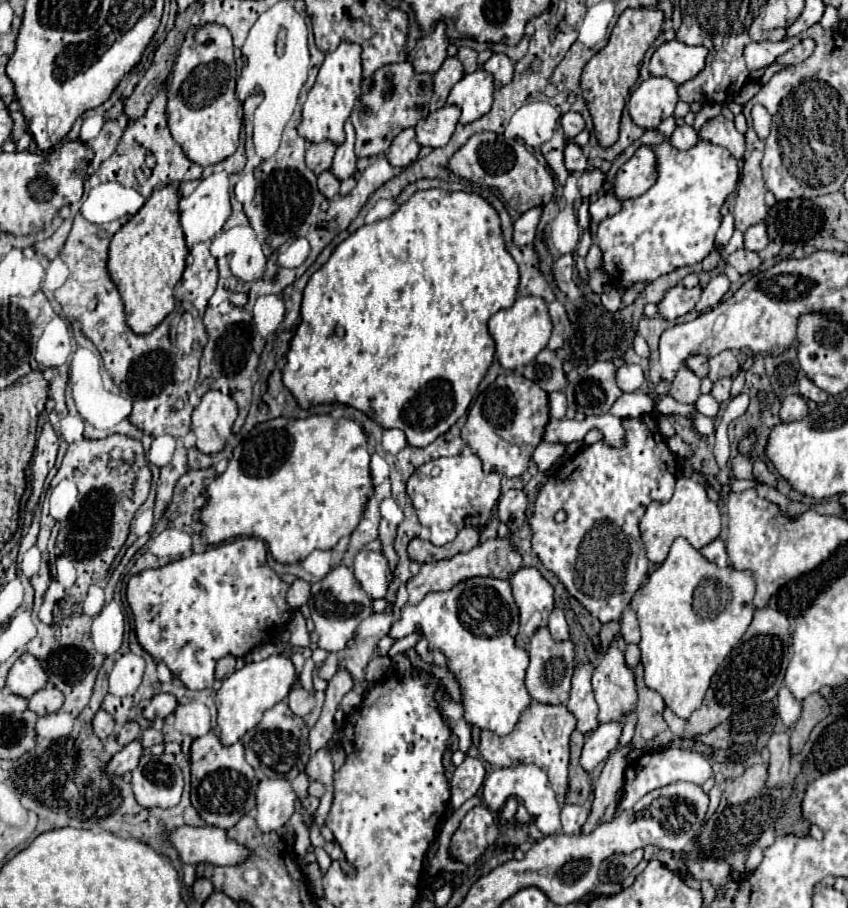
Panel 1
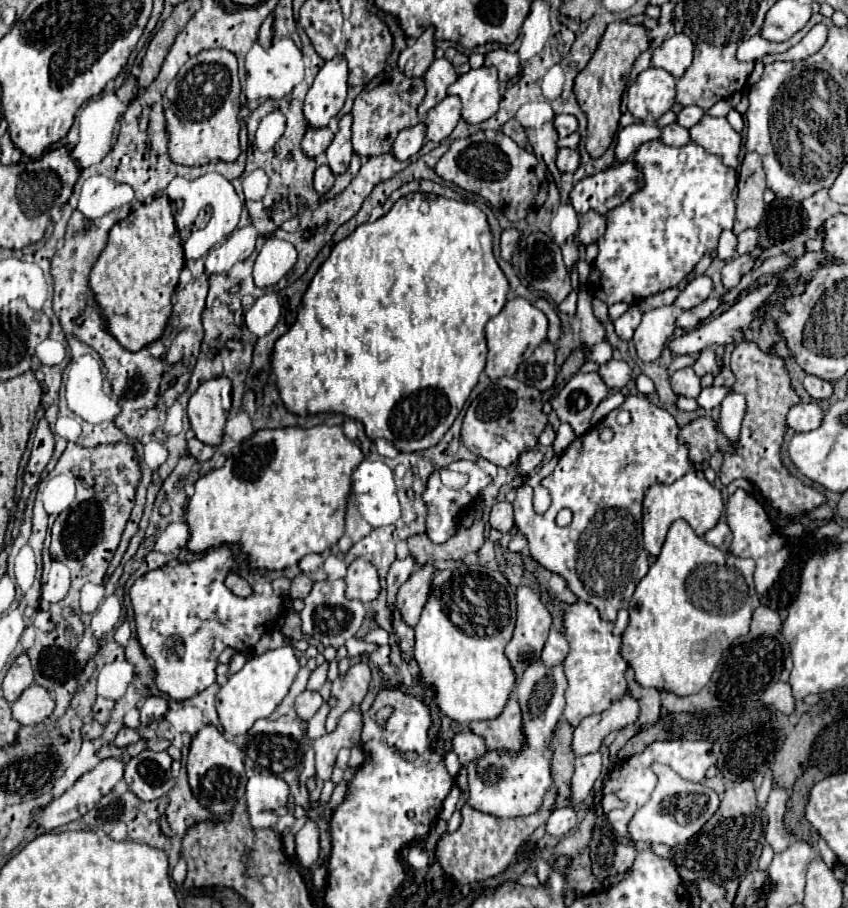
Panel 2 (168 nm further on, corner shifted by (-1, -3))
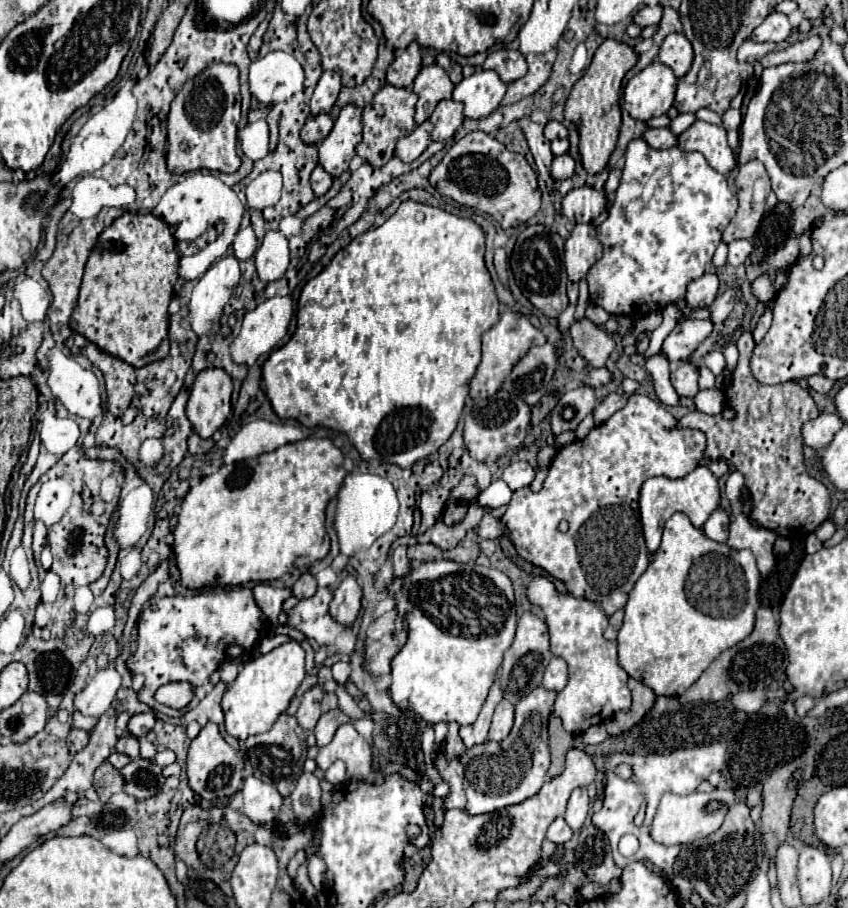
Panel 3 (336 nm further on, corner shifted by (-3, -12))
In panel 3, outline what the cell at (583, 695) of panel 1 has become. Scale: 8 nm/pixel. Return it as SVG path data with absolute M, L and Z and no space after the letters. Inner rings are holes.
M537 575L527 585L527 597L545 613L545 621L551 633L551 653L563 657L569 665L569 683L557 695L553 707L555 715L563 721L565 731L581 735L591 725L611 719L613 713L629 709L629 675L617 663L617 643L603 637L607 627L605 613L587 599L575 599L569 593L559 595L549 579Z

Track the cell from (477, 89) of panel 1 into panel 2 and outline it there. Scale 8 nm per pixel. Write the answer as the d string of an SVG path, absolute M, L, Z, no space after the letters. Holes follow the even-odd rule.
M481 66L477 70L469 70L467 74L459 76L455 84L449 86L449 94L455 94L463 102L463 120L469 124L479 124L489 120L499 106L499 80L497 80L497 70L495 66Z

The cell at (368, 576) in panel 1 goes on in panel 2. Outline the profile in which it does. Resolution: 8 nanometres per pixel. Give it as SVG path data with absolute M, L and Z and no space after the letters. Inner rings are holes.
M355 558L349 568L347 568L347 576L345 576L345 596L349 600L361 600L363 604L373 602L379 594L379 576L375 566L371 566L371 562L363 560L363 558Z

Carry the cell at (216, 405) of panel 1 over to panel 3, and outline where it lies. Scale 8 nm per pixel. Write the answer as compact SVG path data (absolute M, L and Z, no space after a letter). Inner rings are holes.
M205 369L197 375L187 401L187 419L201 439L211 439L232 412L231 377L223 369Z

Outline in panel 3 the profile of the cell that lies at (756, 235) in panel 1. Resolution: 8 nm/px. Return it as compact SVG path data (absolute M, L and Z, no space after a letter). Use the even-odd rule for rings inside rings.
M741 239L741 241L733 241L729 243L729 265L743 265L747 261L747 257L753 251L753 243L749 239Z

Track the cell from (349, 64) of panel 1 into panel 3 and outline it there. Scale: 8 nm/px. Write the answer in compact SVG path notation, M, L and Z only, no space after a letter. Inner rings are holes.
M323 71L311 97L311 115L331 113L339 91L341 91L341 75L337 75L335 71Z

